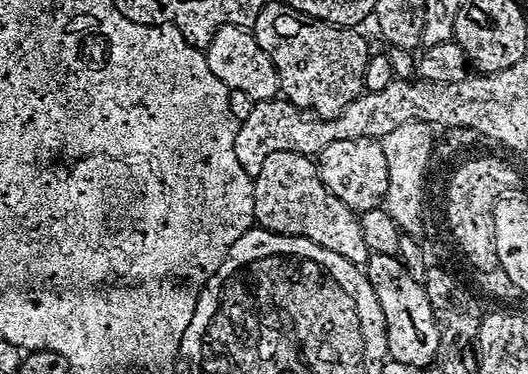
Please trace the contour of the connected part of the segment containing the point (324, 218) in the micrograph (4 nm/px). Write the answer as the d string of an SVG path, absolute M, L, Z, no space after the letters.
M288 150L273 152L273 156L268 156L265 164L261 164L261 172L253 177L253 212L262 229L313 240L313 244L321 244L321 248L329 248L329 252L345 256L345 260L355 266L366 267L372 253L369 244L365 244L365 235L361 233L359 214L325 188L318 165L308 155Z

